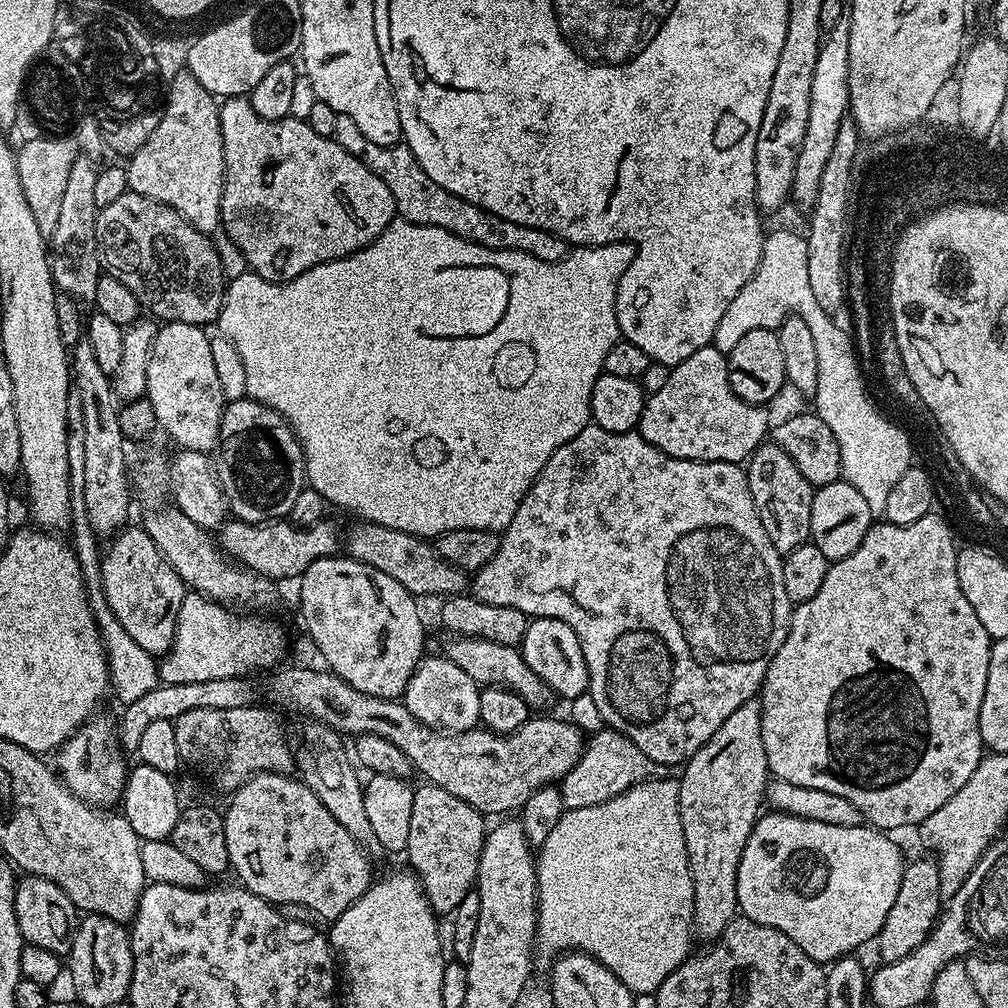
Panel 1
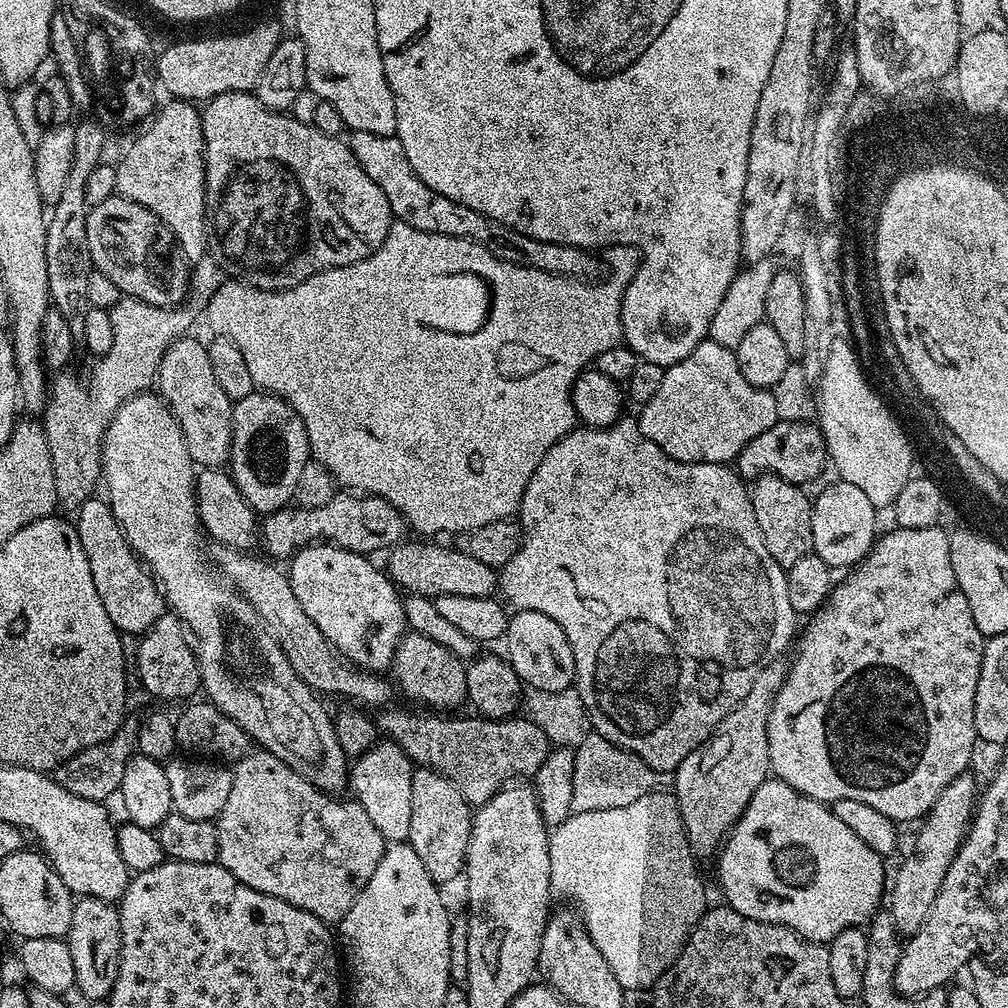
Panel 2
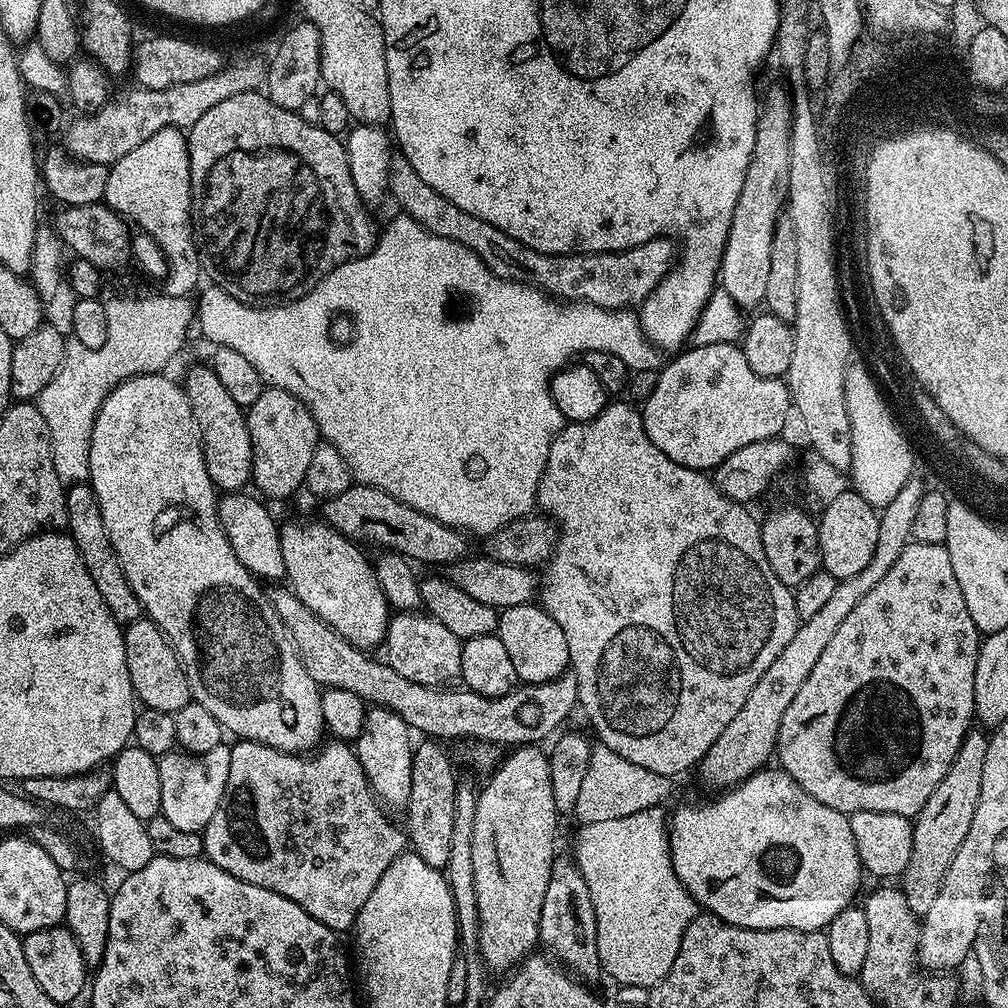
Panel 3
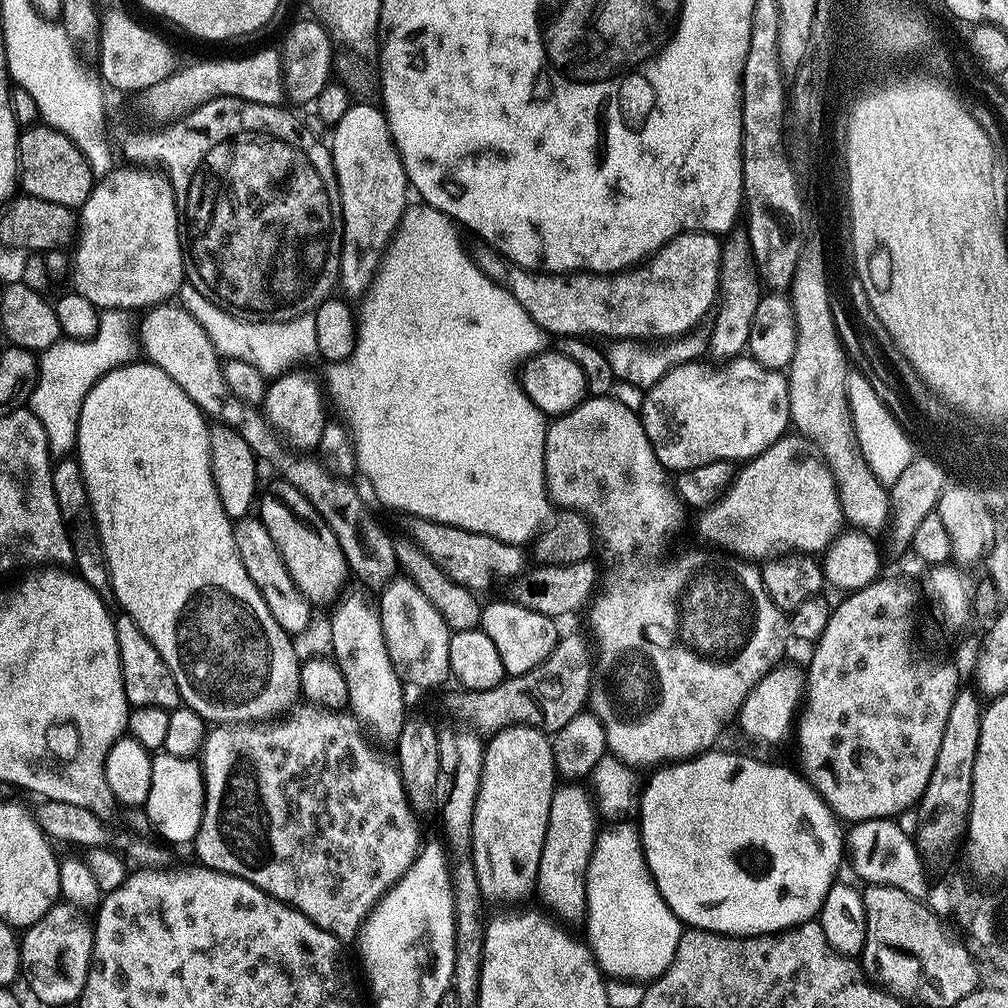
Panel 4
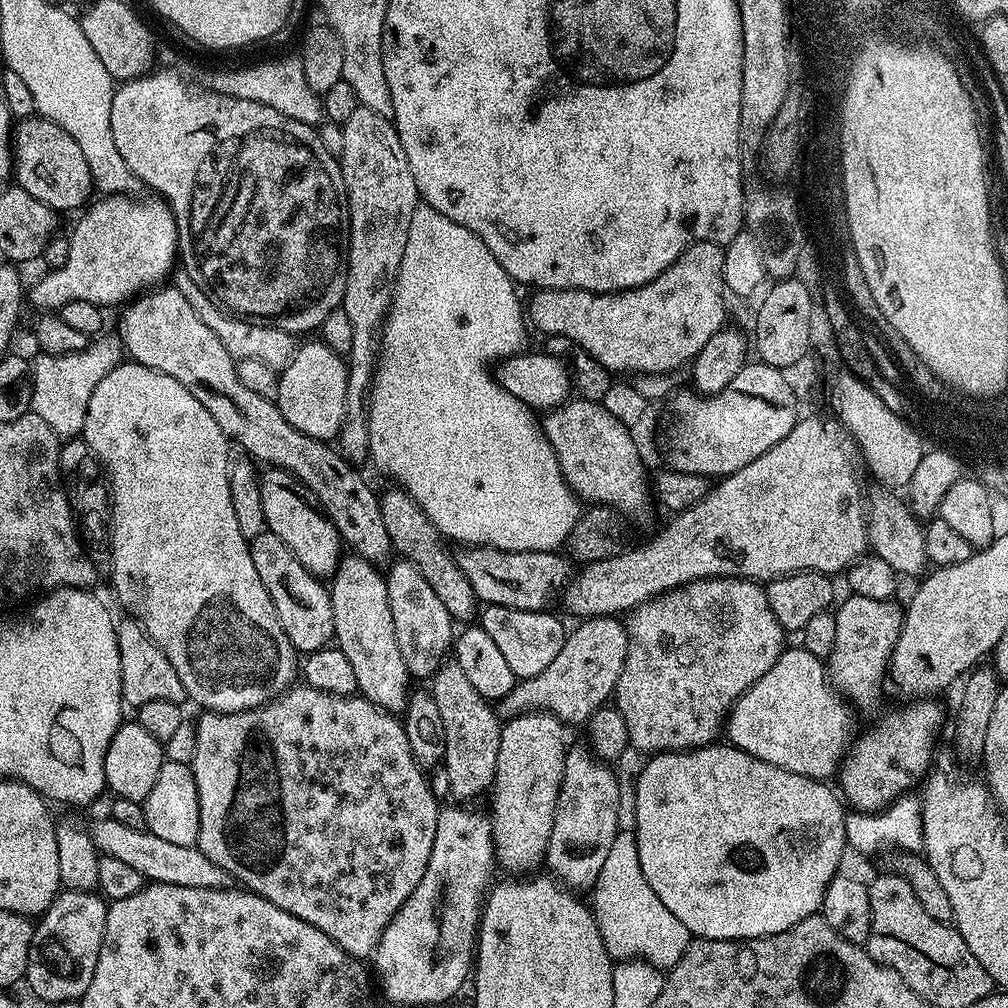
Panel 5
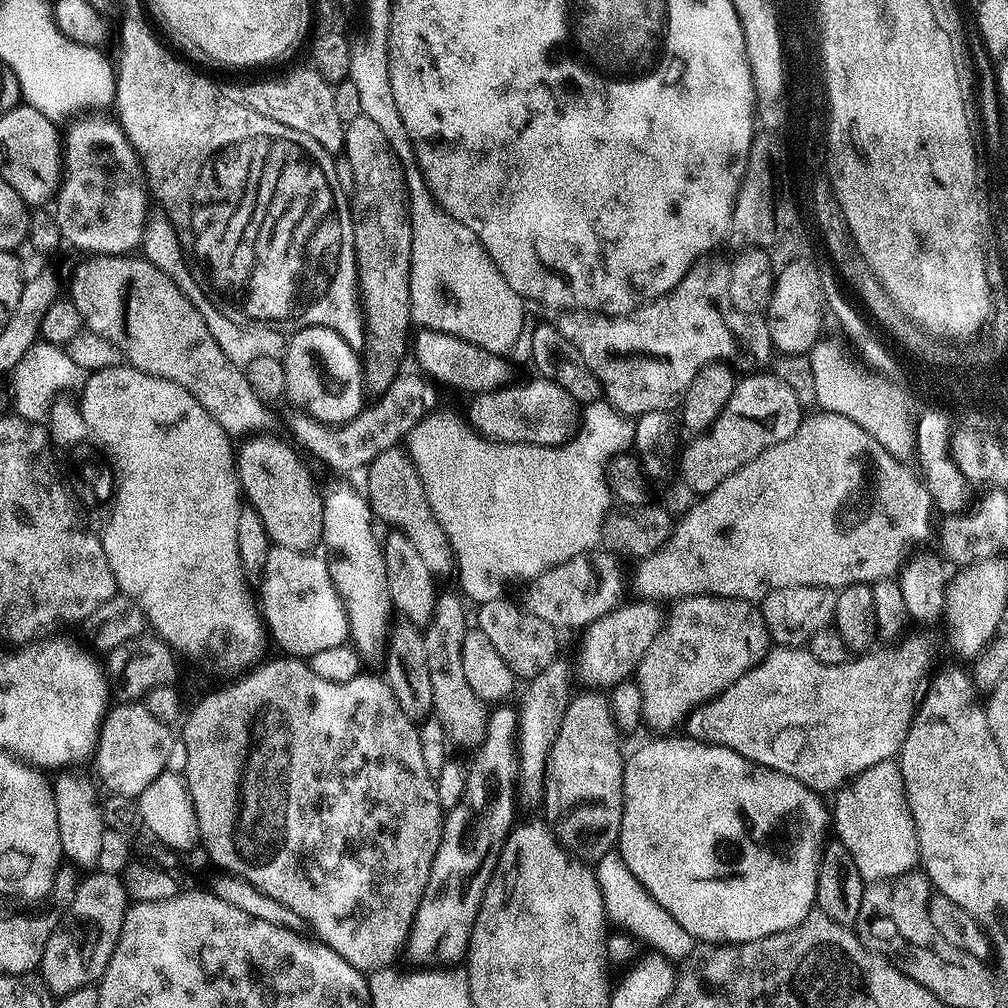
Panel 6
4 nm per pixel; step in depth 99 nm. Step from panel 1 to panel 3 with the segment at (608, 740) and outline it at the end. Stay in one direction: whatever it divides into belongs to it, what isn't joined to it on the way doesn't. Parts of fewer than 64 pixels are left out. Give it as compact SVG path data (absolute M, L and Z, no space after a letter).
M598 744L593 747L590 762L587 763L585 779L582 781L573 815L580 820L579 823L585 825L659 807L669 796L672 784L671 777L654 774L652 770L623 758L617 751Z

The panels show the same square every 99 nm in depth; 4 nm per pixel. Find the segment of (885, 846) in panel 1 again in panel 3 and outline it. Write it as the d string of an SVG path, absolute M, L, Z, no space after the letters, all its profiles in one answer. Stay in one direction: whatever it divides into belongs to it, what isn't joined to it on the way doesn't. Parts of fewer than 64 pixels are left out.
M776 766L761 768L717 796L717 800L701 804L680 804L668 820L674 874L705 913L722 918L725 924L754 930L793 928L818 932L827 929L828 923L855 901L852 899L860 884L862 865L845 813L806 794L788 772Z

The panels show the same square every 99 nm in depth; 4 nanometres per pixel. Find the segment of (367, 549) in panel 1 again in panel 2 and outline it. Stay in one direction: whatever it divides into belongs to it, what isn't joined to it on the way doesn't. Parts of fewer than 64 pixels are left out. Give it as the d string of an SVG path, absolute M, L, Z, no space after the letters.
M411 540L397 544L387 553L387 575L392 583L403 589L405 593L429 598L446 594L454 594L462 598L486 598L497 595L497 569L485 566L483 562L477 562L467 554L462 554L462 550L458 550L455 546L448 545L447 548L444 544L423 544L420 540Z

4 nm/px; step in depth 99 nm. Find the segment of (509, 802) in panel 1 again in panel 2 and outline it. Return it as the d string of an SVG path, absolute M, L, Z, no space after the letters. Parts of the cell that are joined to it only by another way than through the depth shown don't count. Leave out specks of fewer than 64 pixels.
M385 706L375 713L374 719L376 727L387 739L392 740L403 750L409 758L412 759L417 765L425 768L434 768L445 776L450 782L454 782L454 786L458 786L460 793L466 798L466 802L470 806L479 806L485 804L490 798L494 798L494 794L498 794L503 788L509 787L510 782L516 782L519 776L528 776L528 778L535 777L536 771L548 757L550 751L550 743L546 734L535 725L534 722L525 718L509 718L507 720L486 720L479 714L471 714L472 716L456 716L460 714L452 714L449 720L443 720L443 715L440 714L428 714L432 716L419 716L416 712L407 712L404 708L396 708L397 706Z

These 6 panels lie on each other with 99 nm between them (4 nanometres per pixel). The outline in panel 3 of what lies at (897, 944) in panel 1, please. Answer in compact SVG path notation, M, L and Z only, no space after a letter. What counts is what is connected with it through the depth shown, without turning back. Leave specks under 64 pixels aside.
M968 731L958 754L954 754L954 762L950 762L950 770L946 770L946 778L938 782L934 794L926 798L926 806L922 806L920 813L914 817L910 862L902 877L902 891L906 902L910 902L910 910L914 910L914 914L921 918L933 905L934 898L938 897L946 872L950 869L958 848L965 841L970 822L974 819L989 740L987 731L976 731Z

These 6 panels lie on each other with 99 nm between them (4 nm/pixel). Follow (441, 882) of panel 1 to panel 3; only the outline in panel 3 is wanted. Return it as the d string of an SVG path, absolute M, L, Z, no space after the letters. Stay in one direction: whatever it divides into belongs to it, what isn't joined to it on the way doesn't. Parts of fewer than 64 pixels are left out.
M424 738L412 749L410 770L410 798L406 815L406 840L416 851L416 856L425 868L443 869L450 856L450 834L454 831L454 794L458 777L452 769L452 760L443 743Z

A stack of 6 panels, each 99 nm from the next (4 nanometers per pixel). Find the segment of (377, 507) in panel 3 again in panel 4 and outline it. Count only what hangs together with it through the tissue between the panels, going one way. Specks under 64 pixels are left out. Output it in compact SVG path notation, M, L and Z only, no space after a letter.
M413 516L407 522L408 532L412 535L409 536L411 543L419 546L451 580L474 593L484 594L495 580L508 578L518 573L520 567L521 570L525 567L524 556L520 553L523 551L517 545L490 538L490 534L462 530L458 526L434 522L421 516Z

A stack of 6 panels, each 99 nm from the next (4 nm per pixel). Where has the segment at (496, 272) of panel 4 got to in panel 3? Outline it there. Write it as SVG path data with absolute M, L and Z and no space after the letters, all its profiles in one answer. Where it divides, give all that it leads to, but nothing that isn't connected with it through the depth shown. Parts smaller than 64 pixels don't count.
M399 154L393 155L390 162L388 190L403 215L414 218L414 222L442 238L450 238L466 246L480 257L480 261L495 276L531 284L564 302L585 300L588 304L613 310L628 310L639 306L660 285L664 275L678 259L677 245L668 238L651 240L636 248L626 248L623 252L582 252L571 256L551 256L530 250L530 246L519 244L514 238L502 234L502 230L490 226L490 222L482 222L482 218L474 218L474 214L458 210L454 202L442 198L438 190L426 186L426 182L418 178L418 170L414 170L408 159Z

